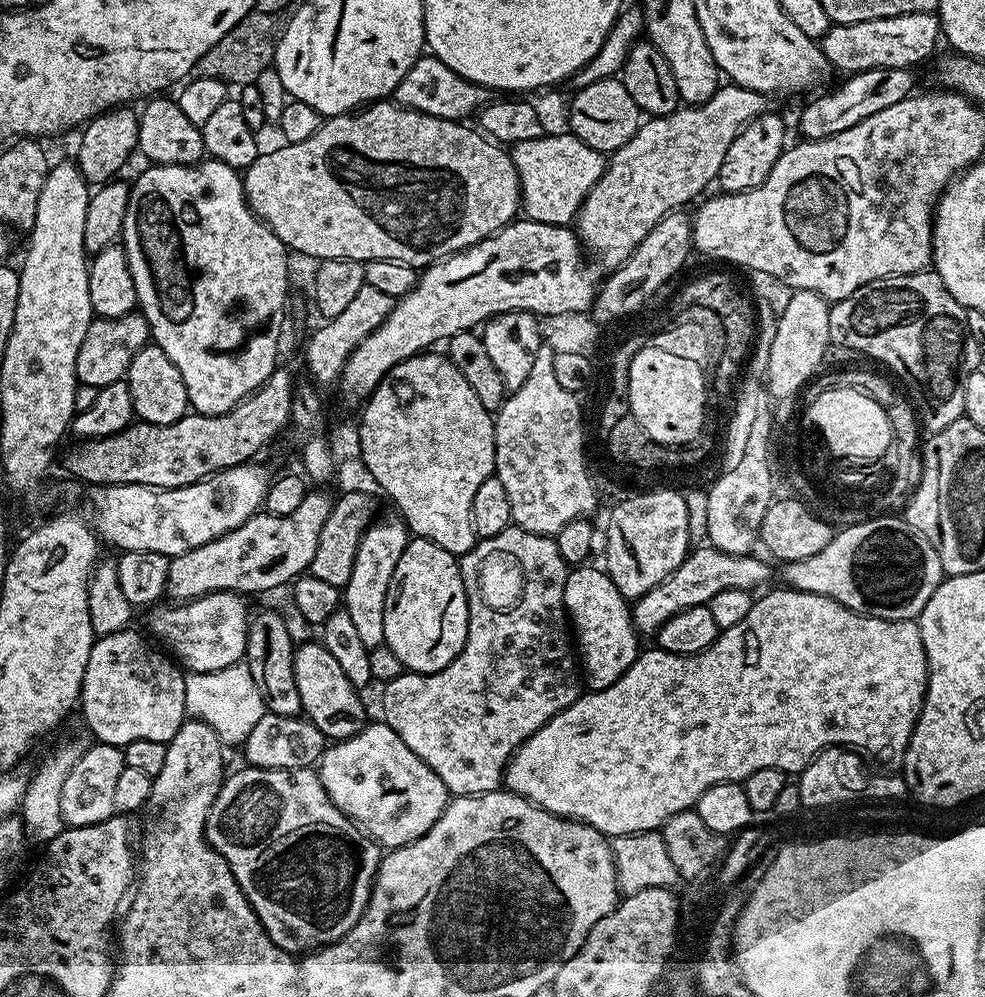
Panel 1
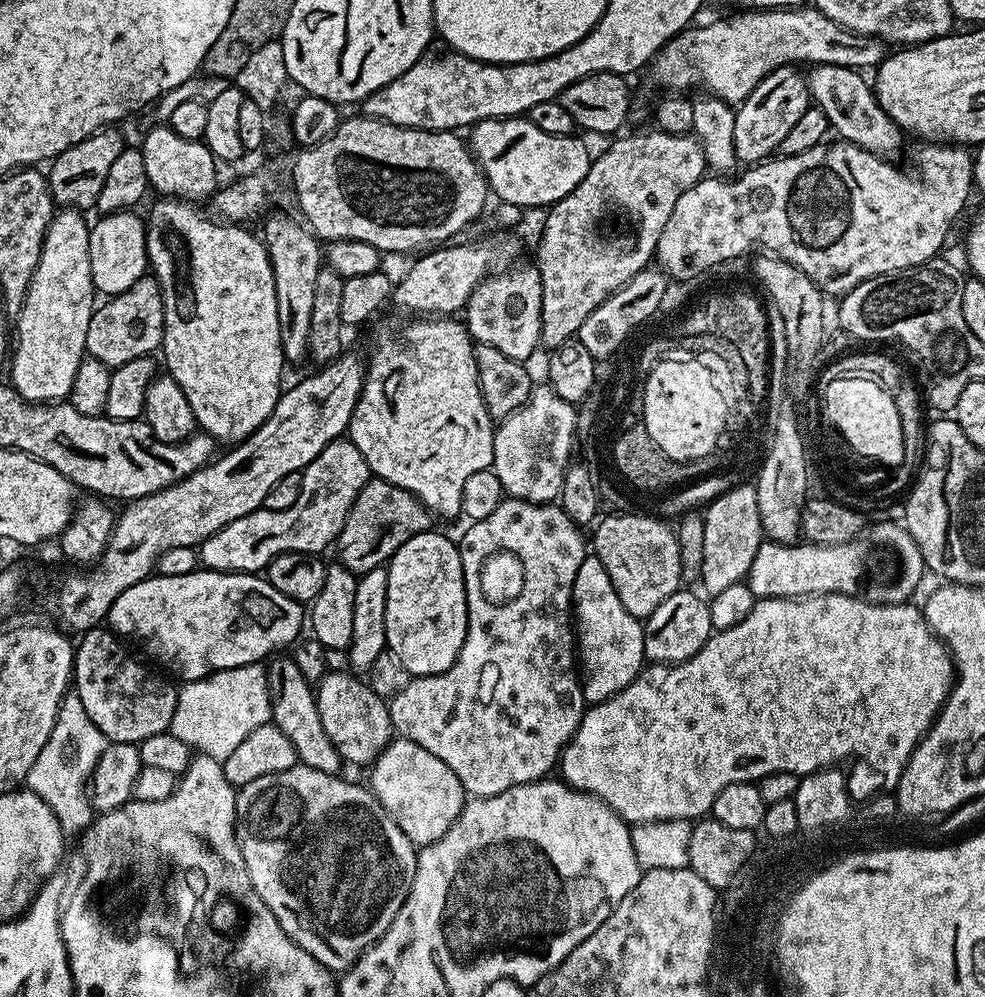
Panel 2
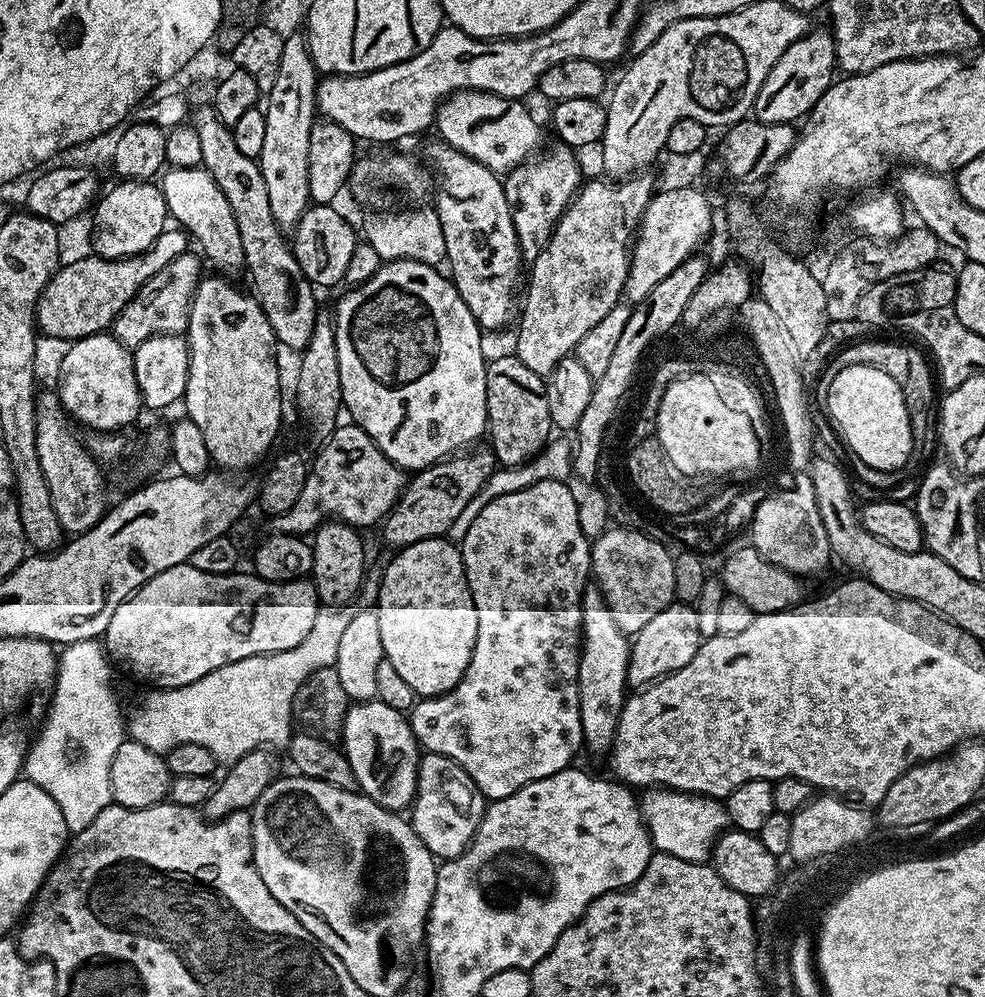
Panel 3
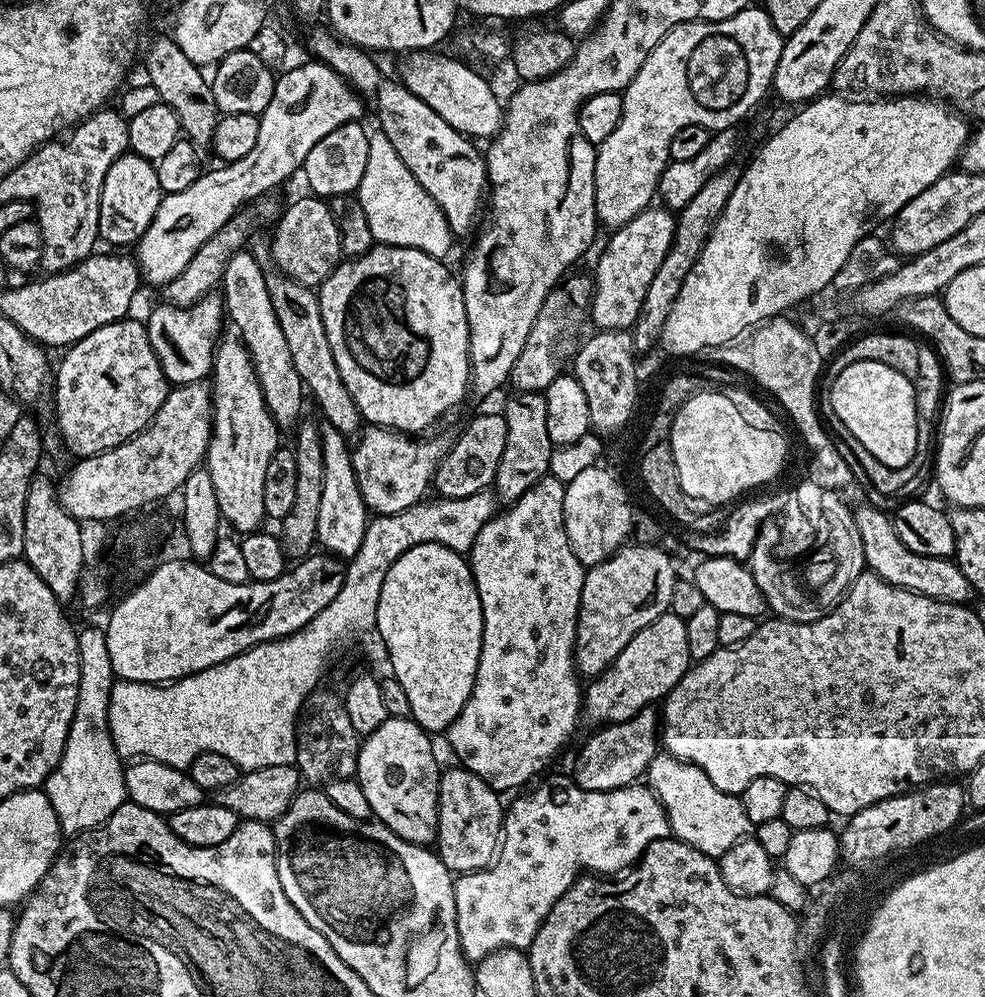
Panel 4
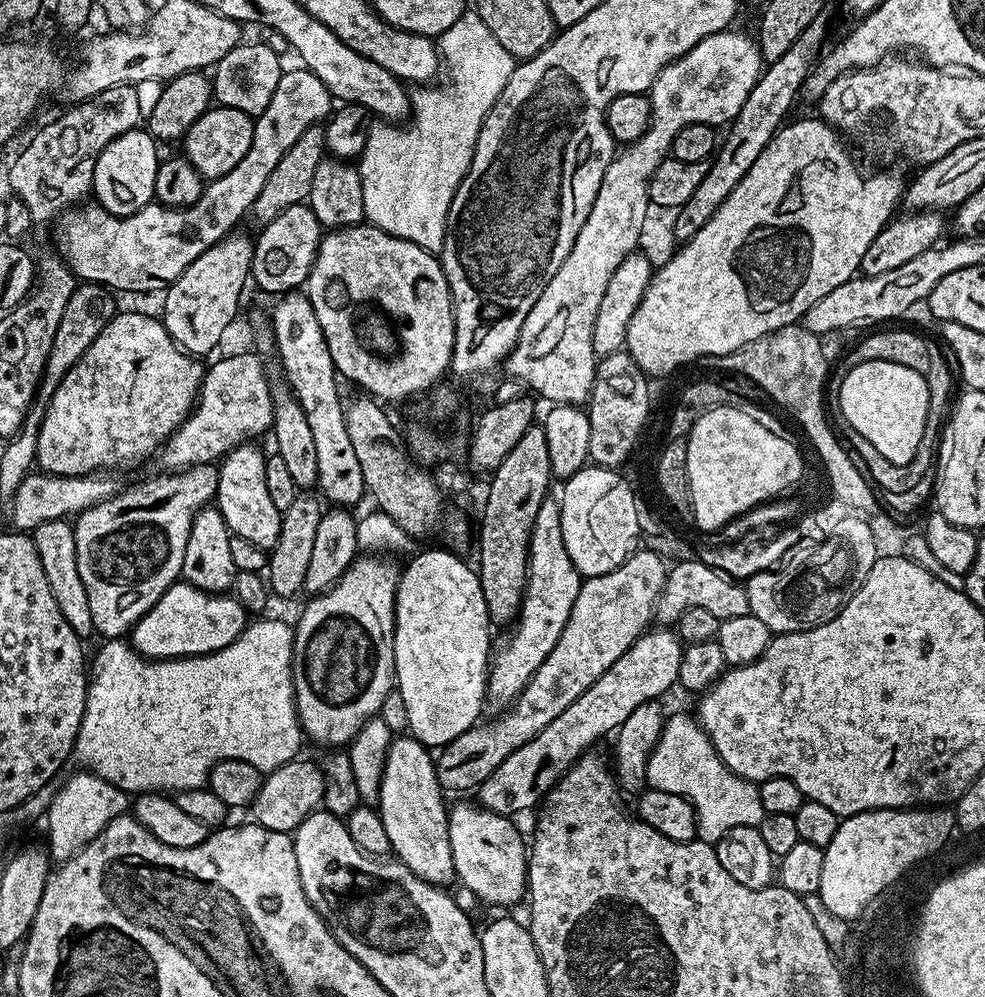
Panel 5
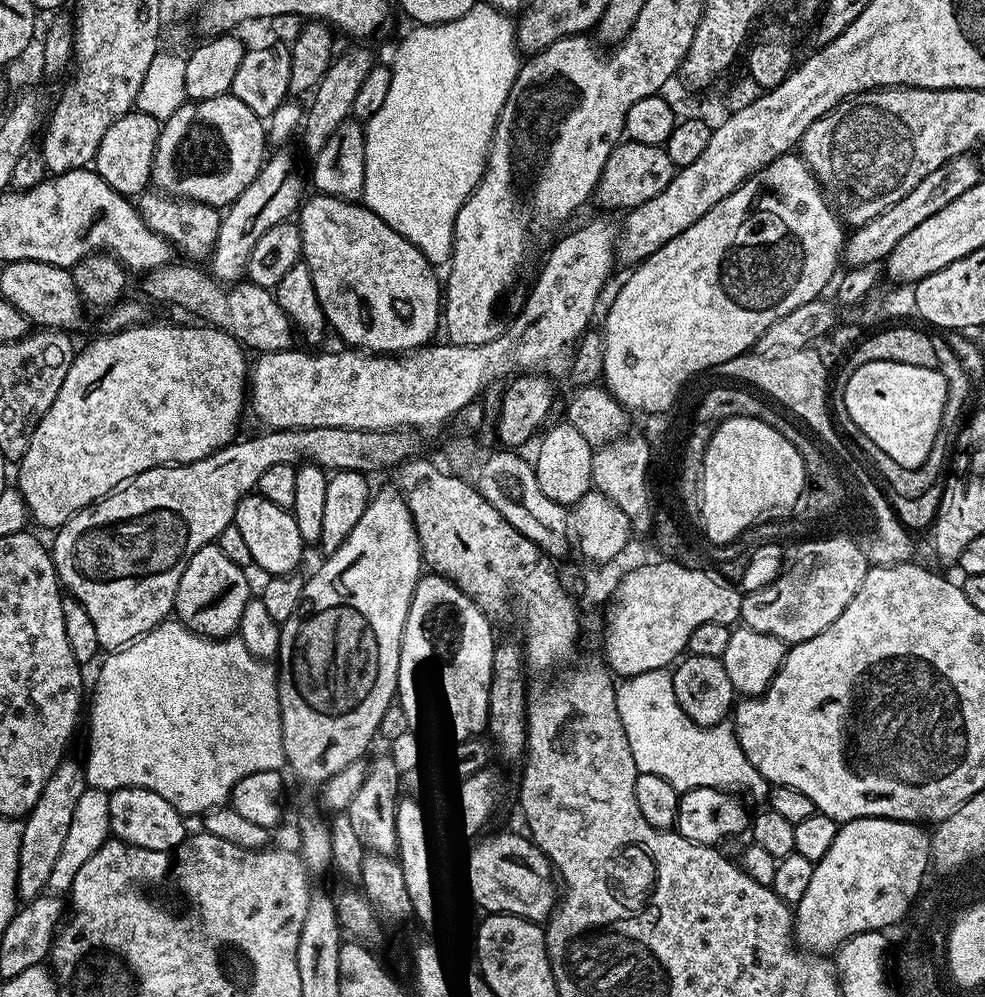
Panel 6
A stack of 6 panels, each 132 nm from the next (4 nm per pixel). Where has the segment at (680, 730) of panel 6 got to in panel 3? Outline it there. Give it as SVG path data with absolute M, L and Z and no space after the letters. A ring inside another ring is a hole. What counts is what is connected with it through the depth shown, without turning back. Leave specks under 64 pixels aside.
M650 788L639 797L639 801L653 849L674 854L674 858L686 858L686 862L709 863L716 840L730 828L727 807L710 796L676 792L672 788Z

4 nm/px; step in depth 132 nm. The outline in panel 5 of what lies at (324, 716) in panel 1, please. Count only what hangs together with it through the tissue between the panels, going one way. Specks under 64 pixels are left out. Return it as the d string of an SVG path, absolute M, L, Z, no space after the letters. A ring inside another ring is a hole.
M404 734L393 739L386 766L382 774L378 811L382 818L382 826L386 826L386 834L390 837L390 846L395 859L400 860L418 878L437 886L448 886L456 880L454 870L454 854L450 854L450 830L448 829L449 805L444 805L446 799L438 778L436 777L436 761L433 753L425 748L419 740L413 740L411 735Z

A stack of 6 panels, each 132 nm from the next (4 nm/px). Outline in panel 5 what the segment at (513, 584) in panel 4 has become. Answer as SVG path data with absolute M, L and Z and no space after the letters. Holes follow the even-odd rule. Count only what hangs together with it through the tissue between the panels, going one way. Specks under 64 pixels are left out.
M546 499L538 506L538 516L534 518L528 547L528 585L524 588L524 601L508 641L497 652L495 649L490 660L486 704L489 709L493 708L493 713L500 714L511 708L538 666L546 662L546 654L554 650L554 642L558 642L562 630L566 630L570 609L574 606L574 598L578 598L581 583L581 574L574 562L570 562L570 554L566 554L566 542L562 542L560 505L555 499Z

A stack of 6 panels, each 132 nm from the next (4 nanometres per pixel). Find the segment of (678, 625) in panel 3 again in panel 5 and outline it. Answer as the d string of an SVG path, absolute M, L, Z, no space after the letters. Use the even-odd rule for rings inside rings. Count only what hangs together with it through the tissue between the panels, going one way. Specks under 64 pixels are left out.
M656 626L637 637L624 654L588 690L546 730L539 732L530 742L518 746L482 782L478 789L479 807L499 816L515 817L515 812L528 812L543 801L548 791L559 782L568 769L589 751L603 736L611 737L623 723L638 710L638 706L651 700L660 700L663 692L677 687L684 648L675 631Z

